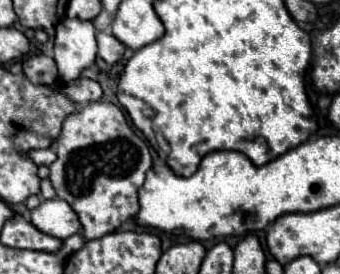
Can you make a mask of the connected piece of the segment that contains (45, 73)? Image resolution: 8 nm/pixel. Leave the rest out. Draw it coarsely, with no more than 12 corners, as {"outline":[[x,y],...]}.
{"outline":[[37,55],[23,63],[35,85],[55,87],[59,73],[53,57]]}

